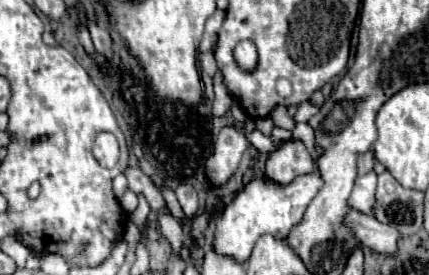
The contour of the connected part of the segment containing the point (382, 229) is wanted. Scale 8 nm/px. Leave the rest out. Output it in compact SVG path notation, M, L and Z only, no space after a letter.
M353 207L345 215L345 223L361 245L365 245L377 253L387 253L387 255L397 251L397 241L399 241L397 227L379 223L371 215L365 215Z

